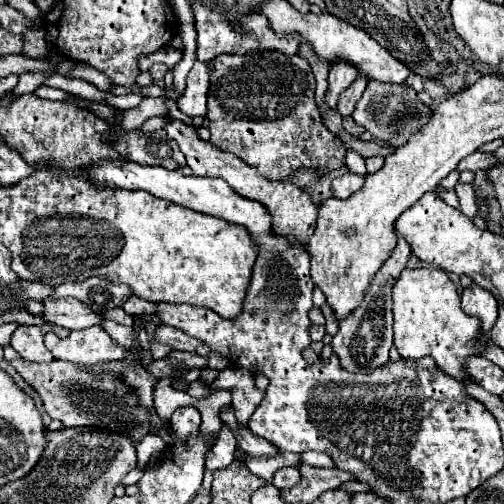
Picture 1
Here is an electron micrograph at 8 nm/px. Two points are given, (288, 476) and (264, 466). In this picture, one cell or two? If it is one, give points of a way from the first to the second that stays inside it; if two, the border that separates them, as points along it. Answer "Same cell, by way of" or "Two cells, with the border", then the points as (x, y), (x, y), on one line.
Two cells, with the border (270, 484), (270, 482), (274, 478), (274, 475), (276, 474), (276, 471), (279, 471), (280, 469), (282, 469), (282, 467), (285, 466), (298, 465)

